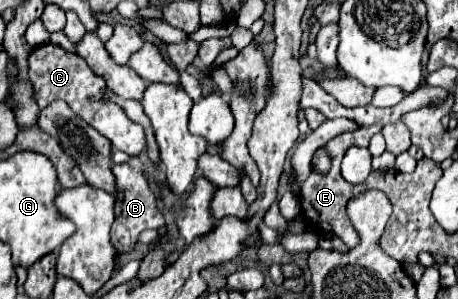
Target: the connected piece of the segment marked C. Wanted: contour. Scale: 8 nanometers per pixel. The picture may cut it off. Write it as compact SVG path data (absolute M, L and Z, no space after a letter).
M43 44L43 46L35 48L33 54L29 56L29 80L35 88L35 98L37 98L39 108L45 108L53 100L61 98L89 126L93 126L99 134L109 138L115 150L121 150L129 156L139 156L141 152L147 150L145 130L139 124L131 122L117 104L101 100L105 82L87 66L87 62L81 56L65 52L63 48L55 46L55 44Z

